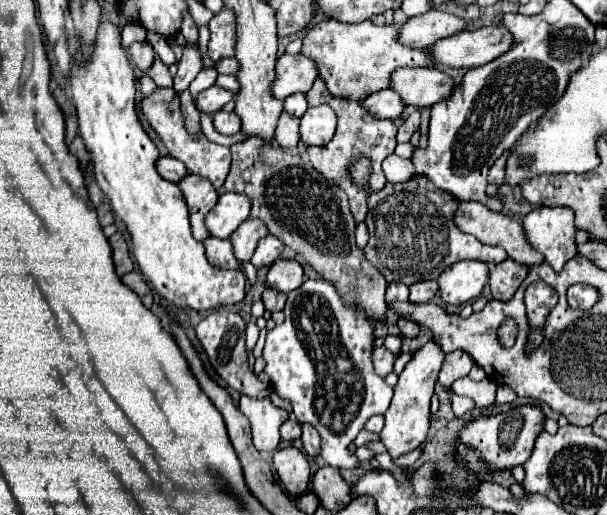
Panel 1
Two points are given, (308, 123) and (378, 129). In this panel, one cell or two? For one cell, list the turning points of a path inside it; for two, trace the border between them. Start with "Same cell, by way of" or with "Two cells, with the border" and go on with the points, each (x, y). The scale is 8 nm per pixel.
Two cells, with the border (306, 146), (325, 146), (328, 144), (334, 137), (338, 123), (336, 113), (327, 104), (309, 107)

